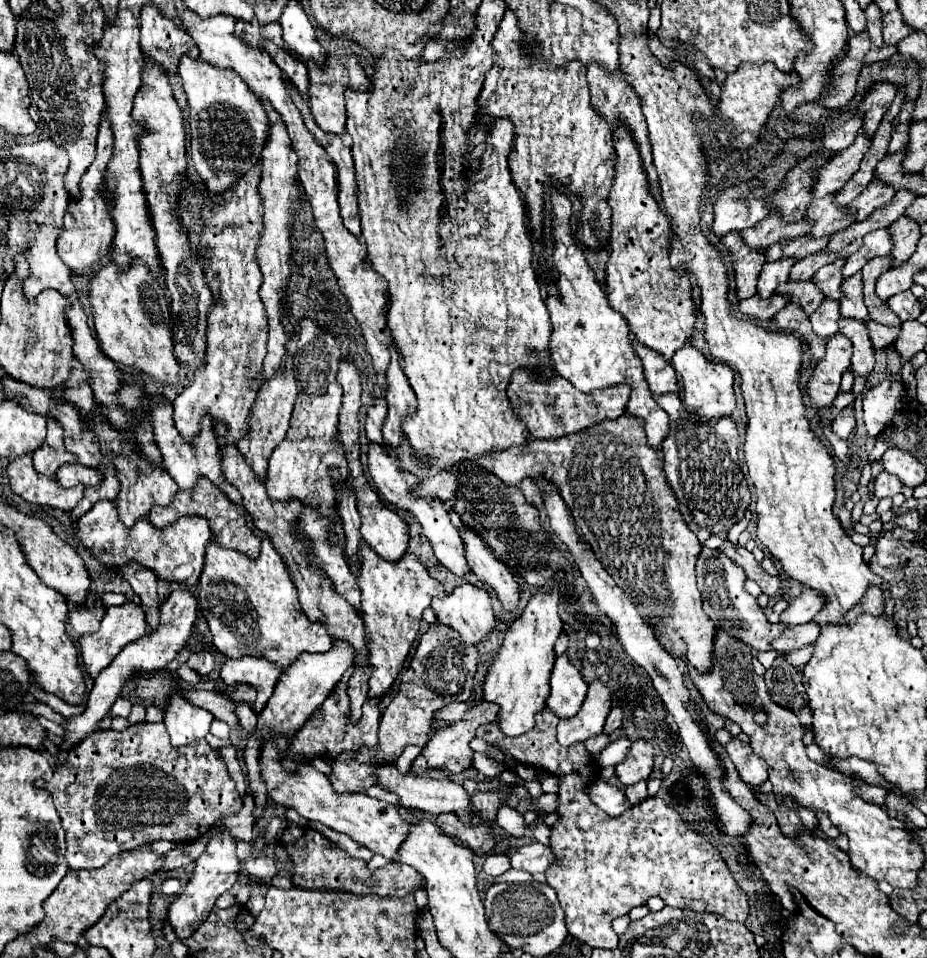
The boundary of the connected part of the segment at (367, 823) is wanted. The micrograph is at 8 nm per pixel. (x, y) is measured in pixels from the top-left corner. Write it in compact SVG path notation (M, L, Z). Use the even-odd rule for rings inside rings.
M263 741L259 767L261 767L261 779L267 785L267 793L277 803L295 809L309 821L319 821L339 833L349 835L353 841L365 845L373 853L383 855L385 859L397 859L397 847L409 833L409 821L397 813L395 805L371 799L363 793L337 793L331 781L309 763L301 763L295 771L287 771L283 767L283 759L275 743L271 741Z

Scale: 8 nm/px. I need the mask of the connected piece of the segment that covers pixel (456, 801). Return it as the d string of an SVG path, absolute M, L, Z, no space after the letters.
M377 763L375 771L377 771L377 785L395 793L399 797L399 805L405 809L417 809L417 811L421 811L425 815L433 815L433 817L443 815L443 813L453 813L453 815L457 815L457 819L463 821L465 827L477 827L483 823L479 811L471 805L471 797L467 795L465 787L451 781L449 777L445 777L443 771L431 769L421 775L415 775L411 771L401 773L395 763Z

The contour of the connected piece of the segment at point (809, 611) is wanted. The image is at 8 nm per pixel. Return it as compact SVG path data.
M805 589L799 597L795 597L789 607L781 613L781 623L787 625L799 625L805 621L811 621L813 615L817 615L825 607L825 597L815 593L813 589Z

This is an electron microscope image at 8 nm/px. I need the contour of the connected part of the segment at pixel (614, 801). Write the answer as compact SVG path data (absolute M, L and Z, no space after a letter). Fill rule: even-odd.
M601 777L595 779L595 783L591 785L591 799L607 815L613 815L613 817L619 817L621 813L625 813L631 807L631 803L627 801L625 793L619 787L615 787L615 785L609 785Z

